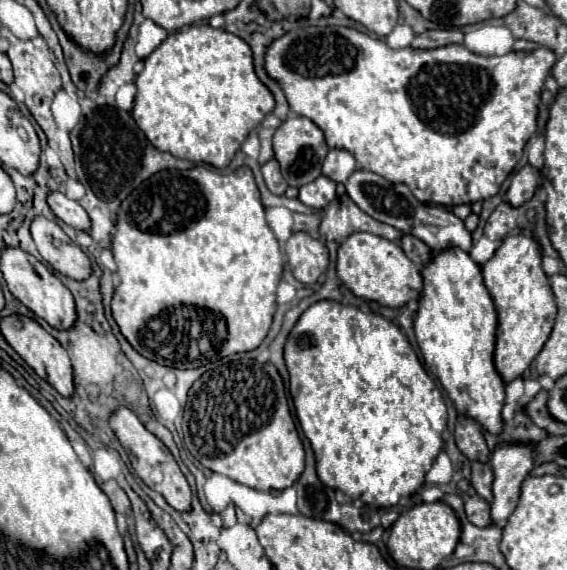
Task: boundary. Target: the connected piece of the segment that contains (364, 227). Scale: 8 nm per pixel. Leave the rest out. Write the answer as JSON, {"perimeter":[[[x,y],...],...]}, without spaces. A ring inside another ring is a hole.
{"perimeter":[[[347,194],[337,196],[333,202],[329,202],[329,206],[323,208],[319,236],[325,242],[343,242],[353,232],[371,232],[375,236],[387,236],[391,242],[399,242],[403,236],[397,228],[387,228],[385,224],[367,216]]]}

